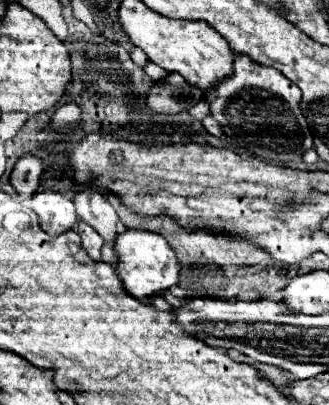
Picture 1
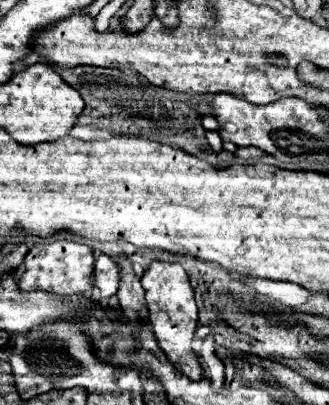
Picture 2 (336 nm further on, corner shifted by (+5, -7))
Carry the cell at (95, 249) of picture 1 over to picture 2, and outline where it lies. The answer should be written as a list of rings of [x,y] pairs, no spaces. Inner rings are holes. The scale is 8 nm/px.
[[[100,255],[96,259],[96,269],[94,269],[94,285],[100,289],[100,301],[108,301],[112,295],[116,295],[118,283],[120,283],[118,263],[106,255]]]

